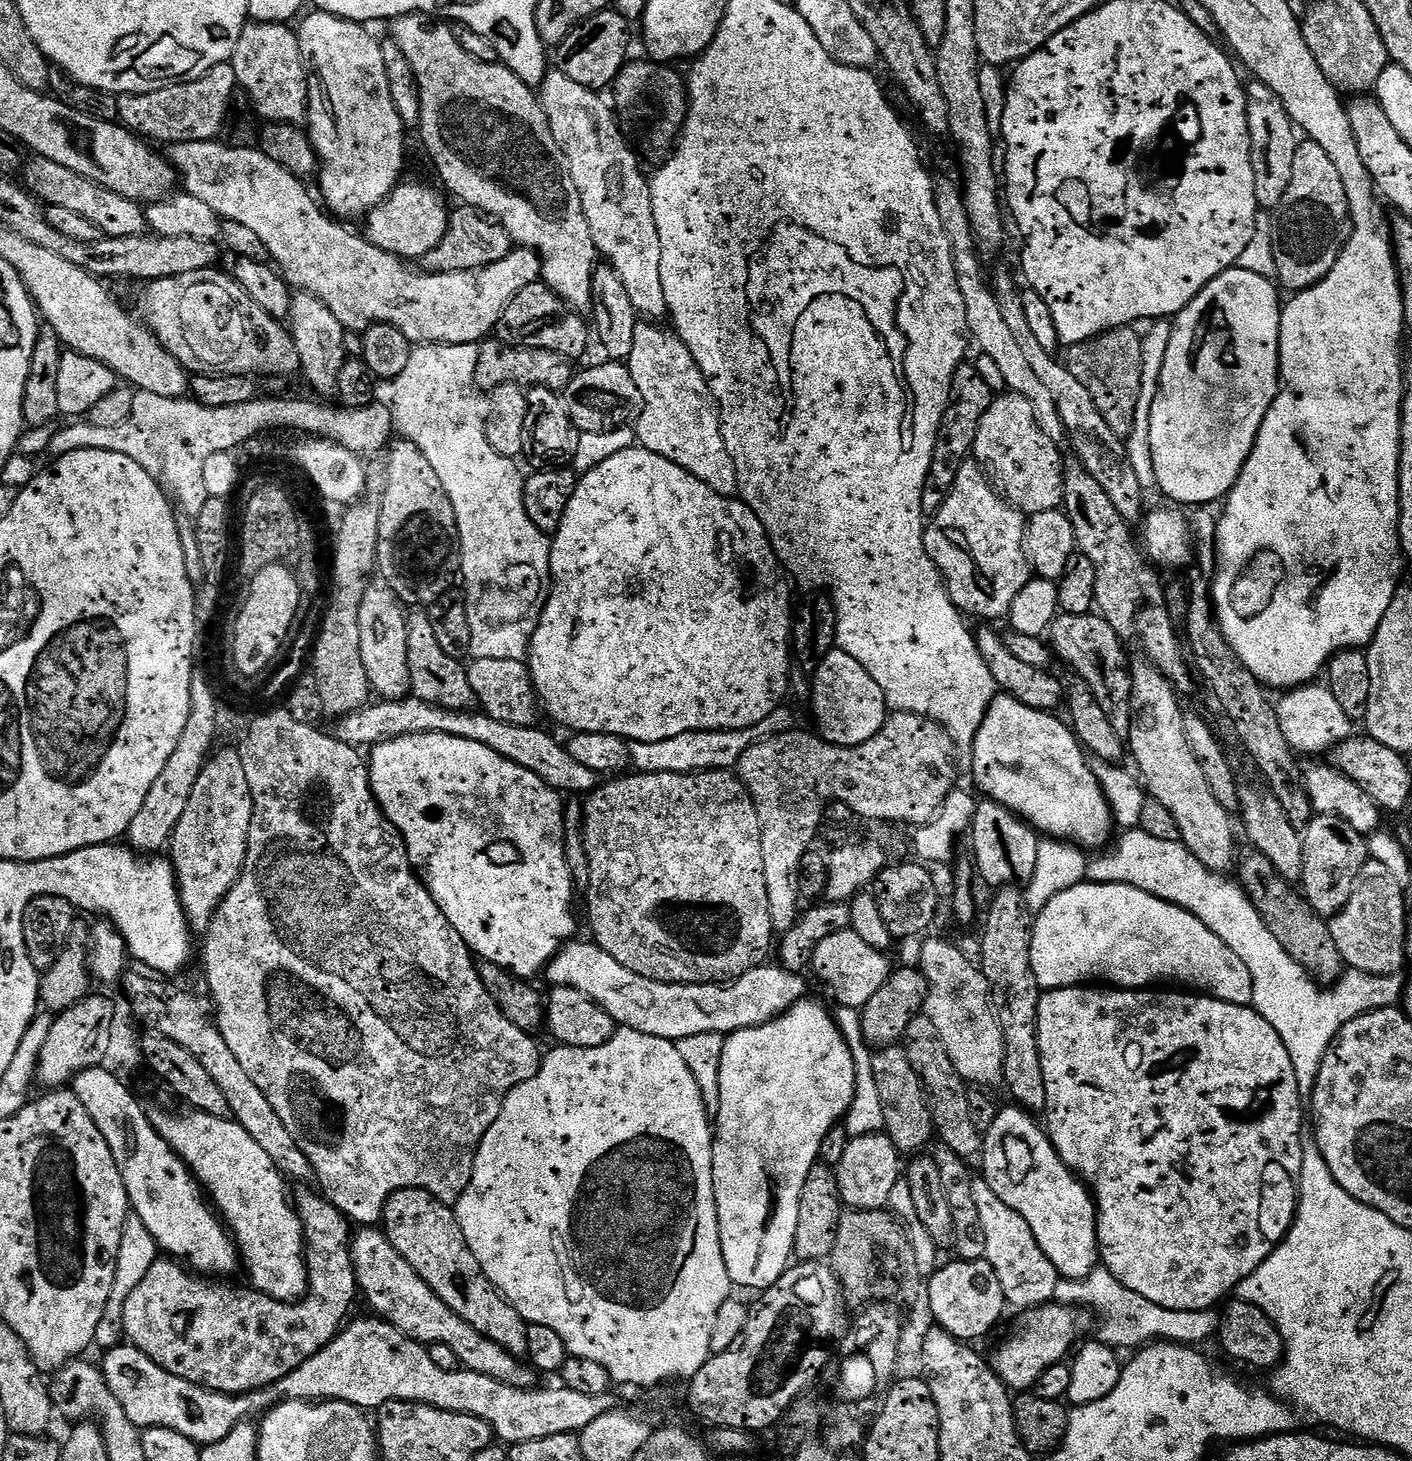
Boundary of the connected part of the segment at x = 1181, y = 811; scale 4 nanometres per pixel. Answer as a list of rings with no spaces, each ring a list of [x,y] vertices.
[[[1133,659],[1130,664],[1132,728],[1126,740],[1130,745],[1130,756],[1136,759],[1140,767],[1143,787],[1151,799],[1162,802],[1162,806],[1174,814],[1184,847],[1194,854],[1194,858],[1198,858],[1198,862],[1202,862],[1202,866],[1212,872],[1231,873],[1238,856],[1236,832],[1232,829],[1233,817],[1214,798],[1202,766],[1190,748],[1184,725],[1186,712],[1180,709],[1181,697],[1176,687],[1148,659],[1139,659]]]

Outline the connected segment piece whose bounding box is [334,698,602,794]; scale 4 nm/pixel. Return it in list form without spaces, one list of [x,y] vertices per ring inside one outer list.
[[[415,698],[385,700],[369,703],[343,717],[337,724],[340,725],[334,729],[336,739],[353,746],[375,746],[383,740],[414,734],[450,734],[454,738],[466,738],[470,742],[482,742],[482,746],[494,750],[494,754],[502,754],[502,758],[510,758],[510,762],[530,770],[530,774],[538,774],[542,782],[561,794],[595,792],[602,783],[600,774],[582,766],[563,743],[559,744],[550,733],[543,732],[540,726],[510,726],[510,722],[498,722],[487,716],[483,710],[446,710],[442,706],[434,706]]]

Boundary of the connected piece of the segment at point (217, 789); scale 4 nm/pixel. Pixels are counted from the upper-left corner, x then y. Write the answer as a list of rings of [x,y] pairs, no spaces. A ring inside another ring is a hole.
[[[232,747],[221,756],[213,755],[204,763],[202,774],[198,774],[198,782],[194,782],[194,790],[190,793],[190,803],[170,841],[170,859],[176,871],[180,901],[193,933],[208,931],[218,906],[240,880],[248,853],[253,810],[250,782],[246,779],[239,751]]]

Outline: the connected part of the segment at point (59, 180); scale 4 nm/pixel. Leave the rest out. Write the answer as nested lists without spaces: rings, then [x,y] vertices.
[[[41,156],[32,158],[28,164],[26,184],[45,205],[62,206],[73,214],[82,214],[82,218],[94,222],[104,236],[130,238],[143,236],[149,231],[145,209],[137,201],[122,198],[122,194],[114,194],[114,190],[106,190],[106,186],[90,178],[82,178],[82,174],[74,174],[74,170],[66,170],[66,166],[58,166],[58,162],[50,162]]]

